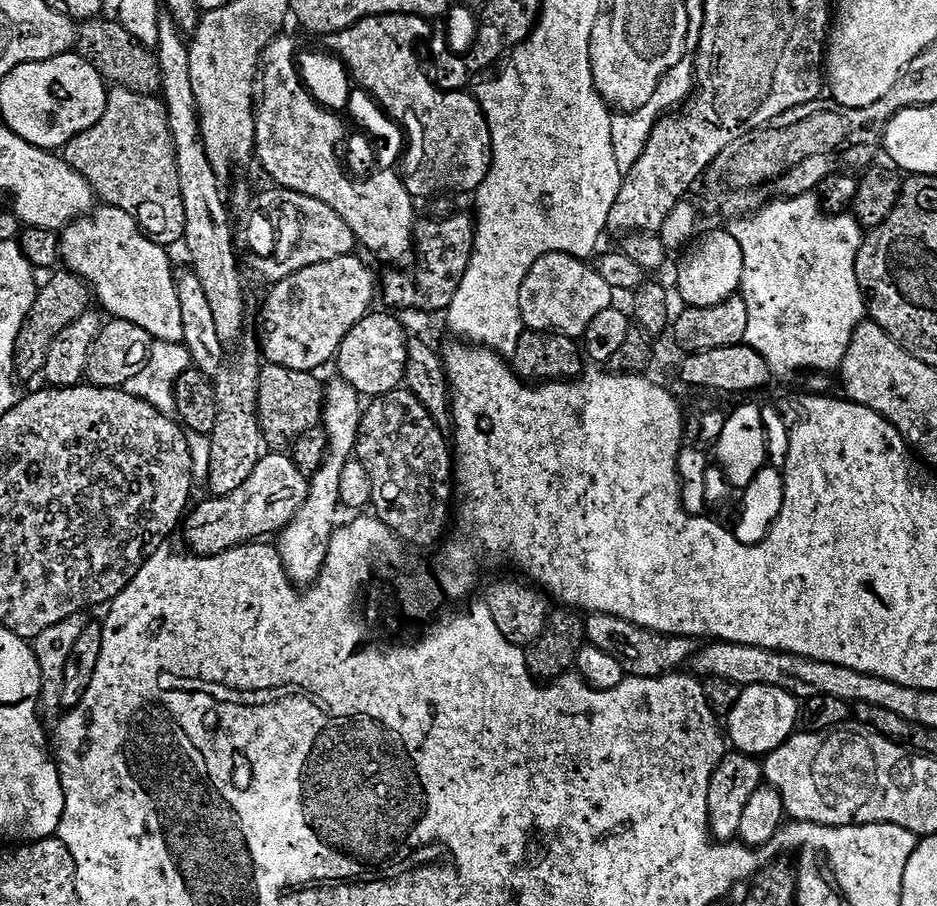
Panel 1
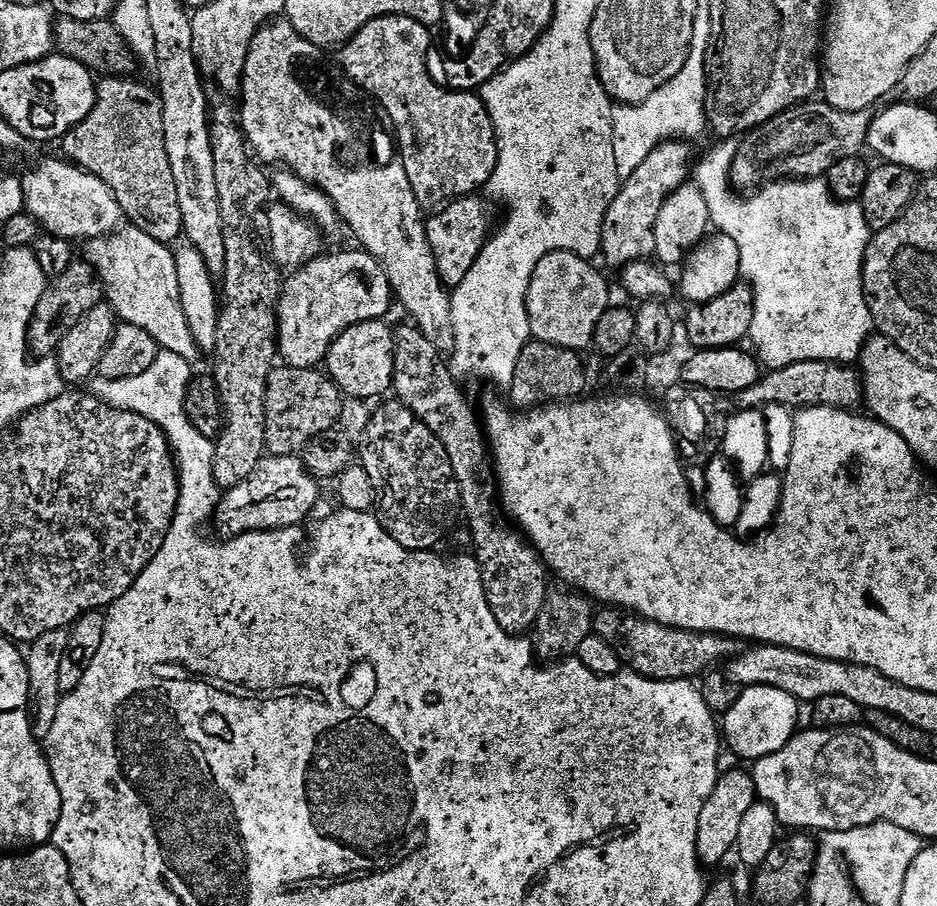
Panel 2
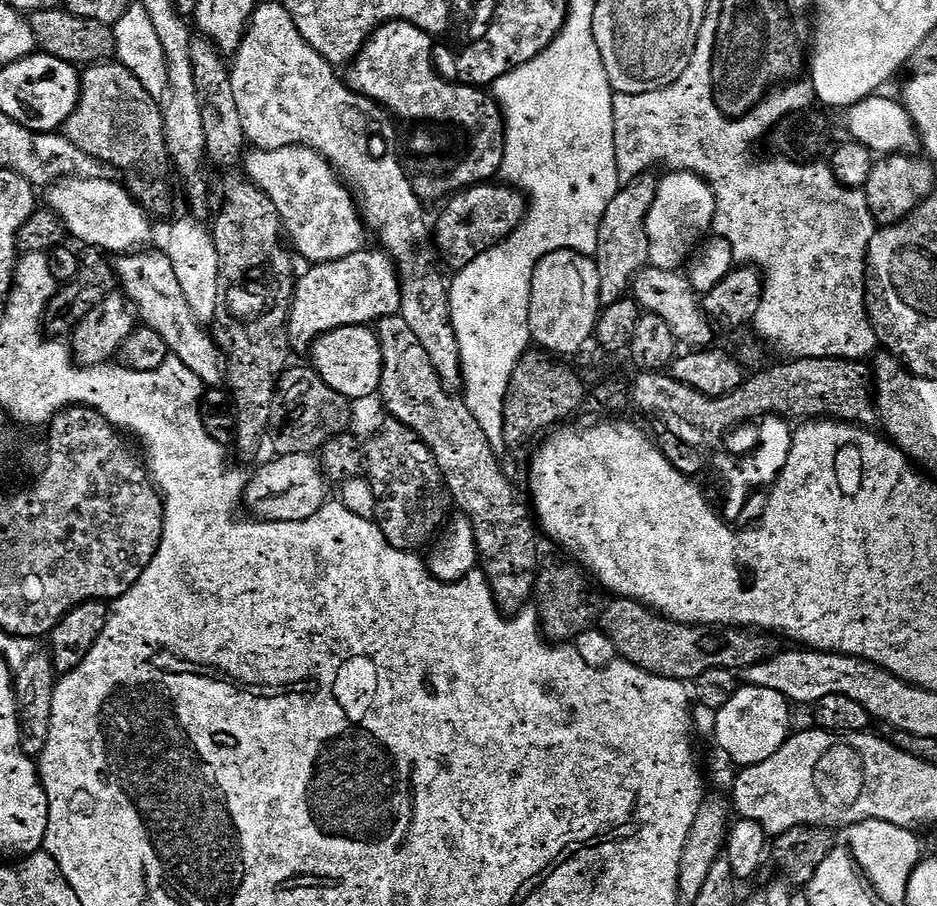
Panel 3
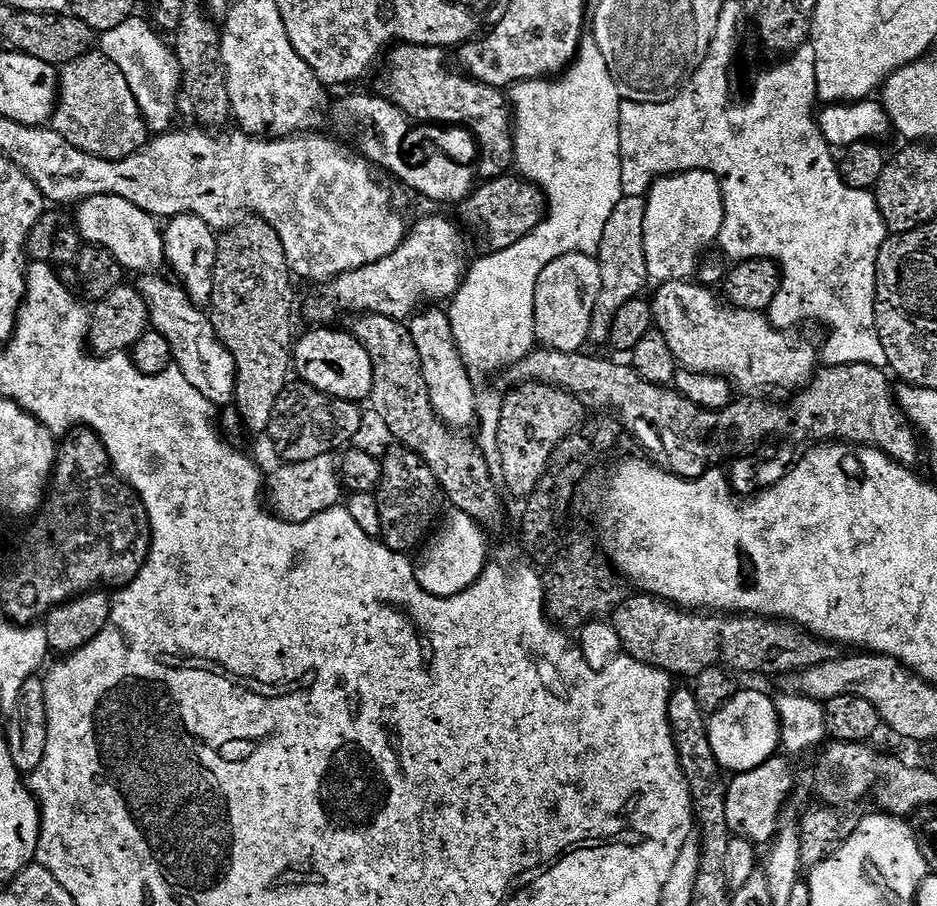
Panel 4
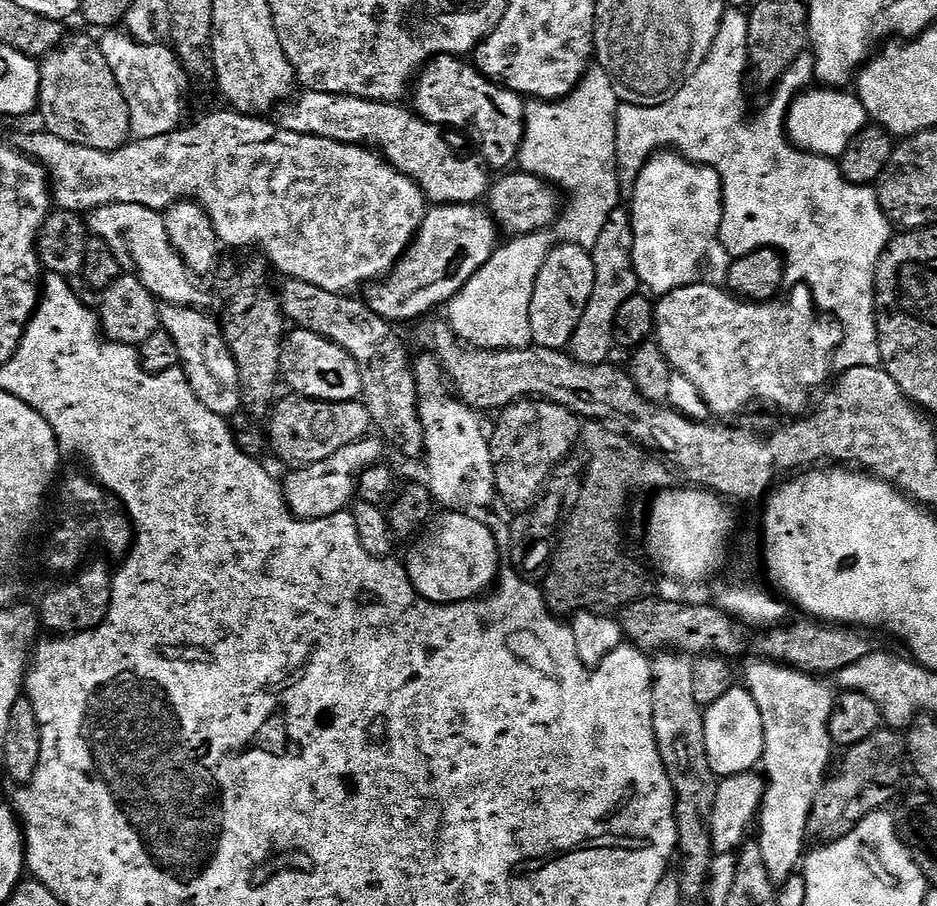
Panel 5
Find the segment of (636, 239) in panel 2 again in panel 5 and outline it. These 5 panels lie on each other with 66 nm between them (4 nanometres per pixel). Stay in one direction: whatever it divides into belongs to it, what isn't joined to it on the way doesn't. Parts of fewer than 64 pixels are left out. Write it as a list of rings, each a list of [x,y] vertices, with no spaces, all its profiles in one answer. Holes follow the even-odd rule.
[[[617,210],[602,230],[602,238],[598,238],[595,248],[591,249],[592,261],[596,267],[596,293],[592,296],[588,308],[584,312],[584,321],[576,331],[571,342],[570,352],[578,362],[583,364],[603,364],[609,359],[612,344],[617,343],[616,319],[622,306],[631,296],[637,295],[641,287],[636,273],[636,261],[632,258],[634,250],[634,234],[632,222],[627,211]]]

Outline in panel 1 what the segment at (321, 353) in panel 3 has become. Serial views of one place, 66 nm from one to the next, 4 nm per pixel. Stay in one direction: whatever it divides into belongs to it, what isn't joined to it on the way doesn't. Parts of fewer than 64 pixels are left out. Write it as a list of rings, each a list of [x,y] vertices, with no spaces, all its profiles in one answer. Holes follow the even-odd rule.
[[[373,310],[362,317],[358,326],[354,326],[346,334],[336,351],[334,368],[337,368],[339,379],[345,380],[361,397],[375,398],[389,394],[404,384],[406,362],[408,361],[409,333],[404,333],[400,325],[399,315],[391,311]]]

